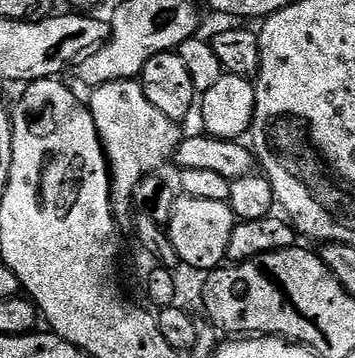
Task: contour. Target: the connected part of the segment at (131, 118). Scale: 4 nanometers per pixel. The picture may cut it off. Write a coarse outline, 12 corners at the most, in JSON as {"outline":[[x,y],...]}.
{"outline":[[139,80],[91,90],[117,222],[182,140]]}

